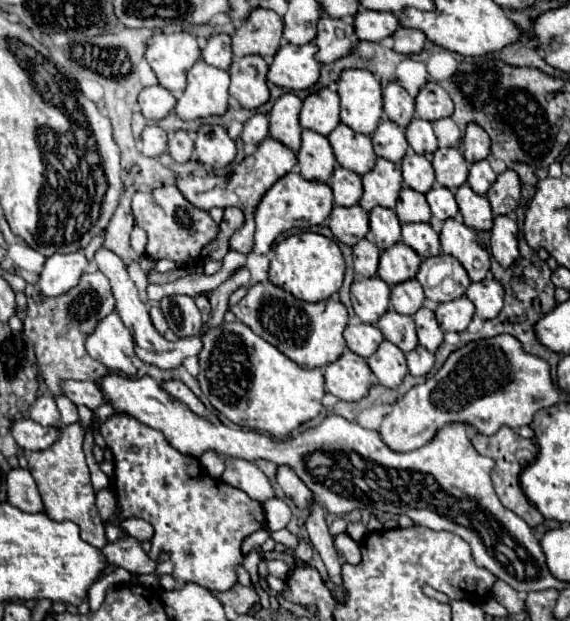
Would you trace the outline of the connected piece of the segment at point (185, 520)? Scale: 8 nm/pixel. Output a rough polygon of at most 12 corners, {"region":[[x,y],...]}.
{"region":[[128,413],[100,431],[158,577],[236,583],[262,503]]}

